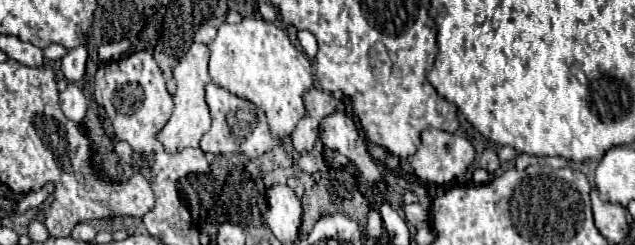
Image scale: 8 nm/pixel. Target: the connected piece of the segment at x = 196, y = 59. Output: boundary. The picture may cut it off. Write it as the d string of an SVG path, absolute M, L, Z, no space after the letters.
M192 44L188 54L180 60L180 64L174 68L174 80L176 80L176 94L174 94L174 112L166 126L158 132L158 142L162 142L166 152L178 152L184 148L198 148L200 138L210 130L210 110L206 106L204 98L204 86L210 82L208 76L208 56L210 50L206 44Z

